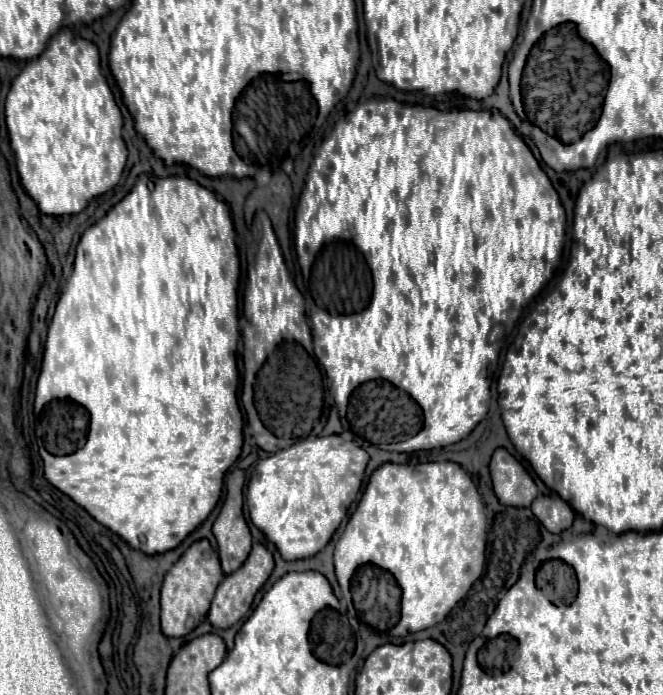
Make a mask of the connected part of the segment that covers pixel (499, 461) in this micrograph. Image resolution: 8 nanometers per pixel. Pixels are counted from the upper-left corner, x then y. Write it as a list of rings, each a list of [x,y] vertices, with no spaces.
[[[497,449],[489,463],[493,491],[501,505],[529,507],[537,497],[537,485],[525,467],[505,449]]]

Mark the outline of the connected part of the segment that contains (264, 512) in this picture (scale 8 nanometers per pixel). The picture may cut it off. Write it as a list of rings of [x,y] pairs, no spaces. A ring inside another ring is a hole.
[[[337,434],[306,437],[287,449],[277,451],[275,455],[269,455],[267,459],[261,459],[247,485],[247,507],[251,523],[259,527],[259,531],[263,531],[263,535],[277,547],[285,561],[313,557],[331,541],[335,529],[347,517],[347,509],[361,489],[367,461],[369,455],[355,440],[346,440]]]

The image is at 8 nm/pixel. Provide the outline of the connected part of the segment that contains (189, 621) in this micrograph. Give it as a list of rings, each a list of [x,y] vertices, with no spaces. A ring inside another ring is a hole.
[[[209,541],[193,543],[185,555],[169,569],[161,587],[161,631],[165,637],[185,637],[191,633],[201,617],[207,615],[209,605],[213,601],[215,589],[223,579],[223,571],[219,565],[217,553],[211,549]]]

